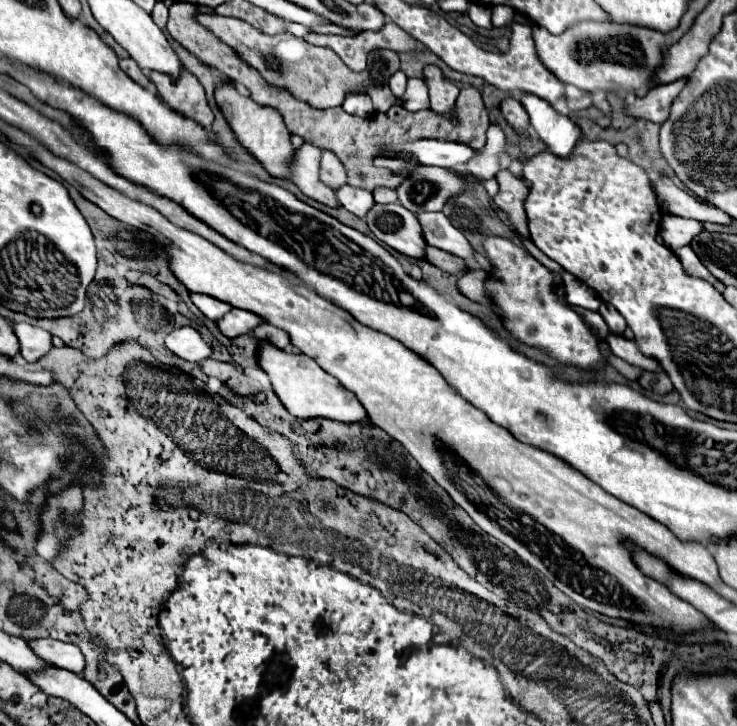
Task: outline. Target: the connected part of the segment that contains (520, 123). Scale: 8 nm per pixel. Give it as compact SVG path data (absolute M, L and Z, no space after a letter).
M508 98L506 102L502 102L502 114L504 118L508 120L508 124L518 132L518 134L524 134L526 132L526 126L528 126L528 114L524 110L524 106L512 98Z

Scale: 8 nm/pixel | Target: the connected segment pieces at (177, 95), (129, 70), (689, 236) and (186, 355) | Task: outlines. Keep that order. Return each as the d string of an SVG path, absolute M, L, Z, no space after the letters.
M152 72L150 80L156 84L160 98L174 112L198 122L202 128L210 128L214 122L214 114L206 102L206 94L202 84L188 72L184 80L168 80L160 72Z
M132 58L120 60L118 64L120 64L120 68L122 68L122 70L124 70L136 84L140 84L140 86L144 86L144 88L148 88L148 90L154 90L154 88L152 88L152 82L142 74L142 70L138 68L138 64L136 64Z
M664 216L660 230L660 236L668 248L680 248L684 244L690 244L704 230L704 224L680 216Z
M192 326L172 330L166 336L164 344L172 354L176 354L178 358L188 360L188 362L200 362L200 360L212 356L212 346Z

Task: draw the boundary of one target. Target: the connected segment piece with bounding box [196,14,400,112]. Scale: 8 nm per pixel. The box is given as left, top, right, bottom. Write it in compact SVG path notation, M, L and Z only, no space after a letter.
M198 14L196 20L208 28L220 42L230 46L238 58L254 68L270 86L282 88L292 92L294 98L310 104L312 108L336 108L342 106L344 98L354 92L368 94L374 102L376 112L388 112L388 100L386 100L386 84L394 72L400 68L400 60L396 52L380 50L372 52L368 60L368 68L364 72L352 72L348 66L328 48L318 48L302 38L296 38L292 34L278 34L278 36L264 36L264 32L256 30L254 26L238 20L238 18L226 18L226 16L206 16Z

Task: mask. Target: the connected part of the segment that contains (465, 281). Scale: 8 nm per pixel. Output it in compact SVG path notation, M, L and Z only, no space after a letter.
M468 268L464 272L464 276L460 276L458 282L456 282L458 292L464 294L466 298L470 298L472 302L488 306L488 296L484 296L484 276L488 276L486 270Z

